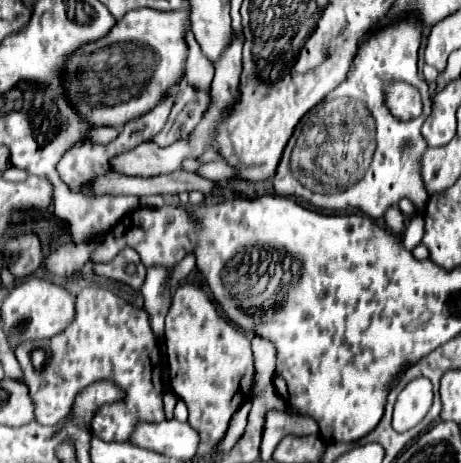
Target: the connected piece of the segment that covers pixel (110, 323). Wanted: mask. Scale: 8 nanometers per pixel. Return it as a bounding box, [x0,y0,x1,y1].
[16,288,164,442]

